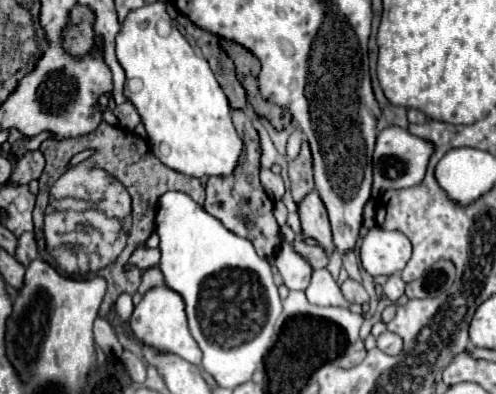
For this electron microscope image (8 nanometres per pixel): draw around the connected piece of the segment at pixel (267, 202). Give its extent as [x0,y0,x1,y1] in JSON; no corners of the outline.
[203,110,281,258]

